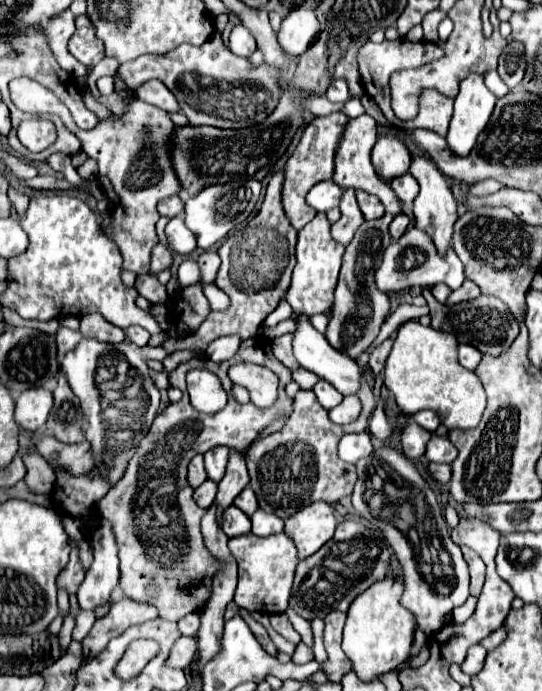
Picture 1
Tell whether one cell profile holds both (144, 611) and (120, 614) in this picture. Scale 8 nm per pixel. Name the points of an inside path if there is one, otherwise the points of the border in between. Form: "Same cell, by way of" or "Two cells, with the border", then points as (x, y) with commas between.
Same cell, by way of (132, 611)

